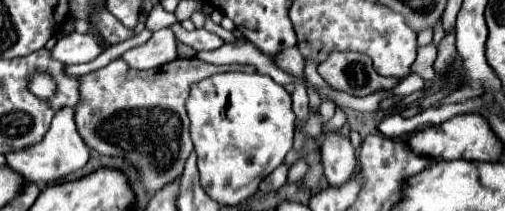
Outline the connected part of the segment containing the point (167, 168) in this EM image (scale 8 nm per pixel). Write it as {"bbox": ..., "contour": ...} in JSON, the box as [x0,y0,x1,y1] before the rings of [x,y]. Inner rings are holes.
{"bbox":[75,57,253,195],"contour":[[[119,57],[97,69],[79,77],[81,99],[75,107],[75,123],[81,139],[87,147],[101,155],[127,157],[143,175],[143,185],[147,193],[153,195],[163,185],[171,183],[183,173],[183,165],[193,151],[193,141],[189,135],[189,117],[185,111],[185,101],[189,97],[191,85],[225,71],[245,71],[253,73],[253,65],[211,65],[197,57],[175,59],[167,65],[149,71],[137,71],[127,67]]]}

